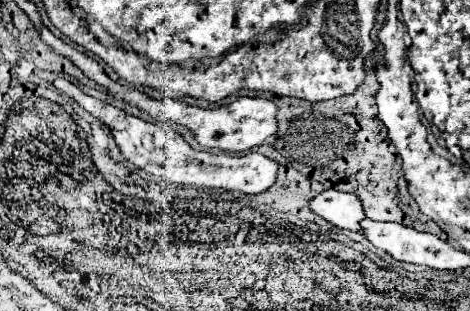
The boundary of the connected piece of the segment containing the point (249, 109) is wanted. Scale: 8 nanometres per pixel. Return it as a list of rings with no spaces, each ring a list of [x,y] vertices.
[[[46,26],[40,28],[40,34],[42,34],[42,40],[50,46],[50,48],[56,48],[58,54],[70,58],[88,78],[92,78],[96,84],[104,86],[106,90],[110,90],[116,98],[122,98],[130,104],[136,104],[140,110],[144,110],[146,114],[150,114],[152,118],[156,120],[162,120],[160,116],[164,116],[166,120],[170,122],[176,122],[188,130],[194,132],[196,140],[204,146],[204,148],[218,148],[218,150],[224,150],[224,152],[246,152],[254,146],[260,146],[268,136],[272,136],[278,128],[278,106],[274,100],[268,100],[268,98],[250,98],[250,96],[240,96],[236,98],[232,104],[228,106],[218,106],[218,108],[198,108],[198,106],[190,106],[190,104],[184,104],[182,100],[174,100],[174,98],[162,98],[162,100],[156,100],[156,98],[150,98],[148,94],[140,92],[138,88],[130,88],[130,86],[124,86],[124,84],[118,84],[114,82],[106,72],[104,68],[90,56],[74,50],[72,46],[68,46],[66,42],[62,42],[60,38],[56,38]]]

